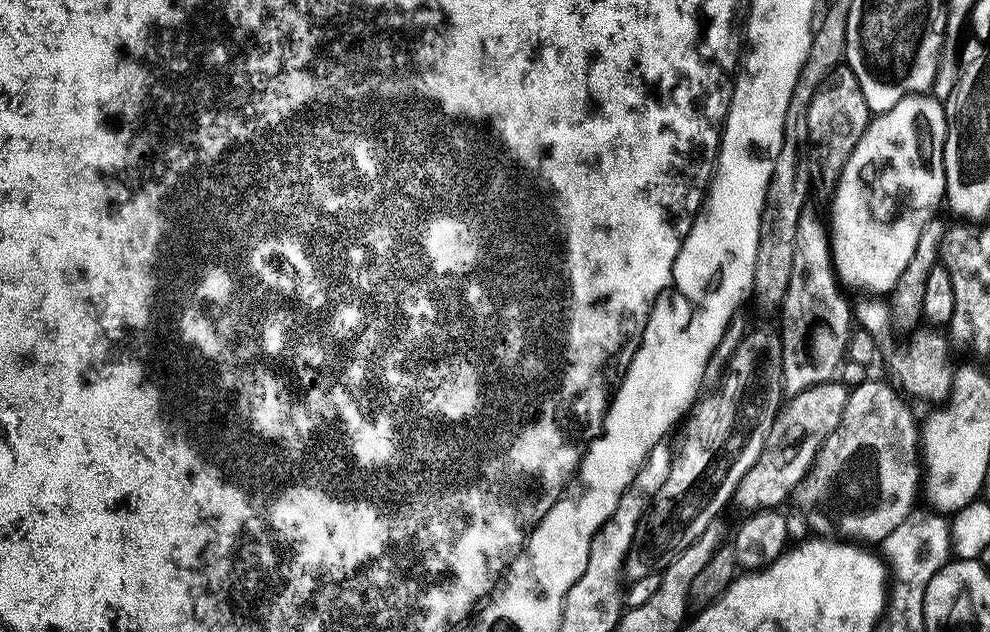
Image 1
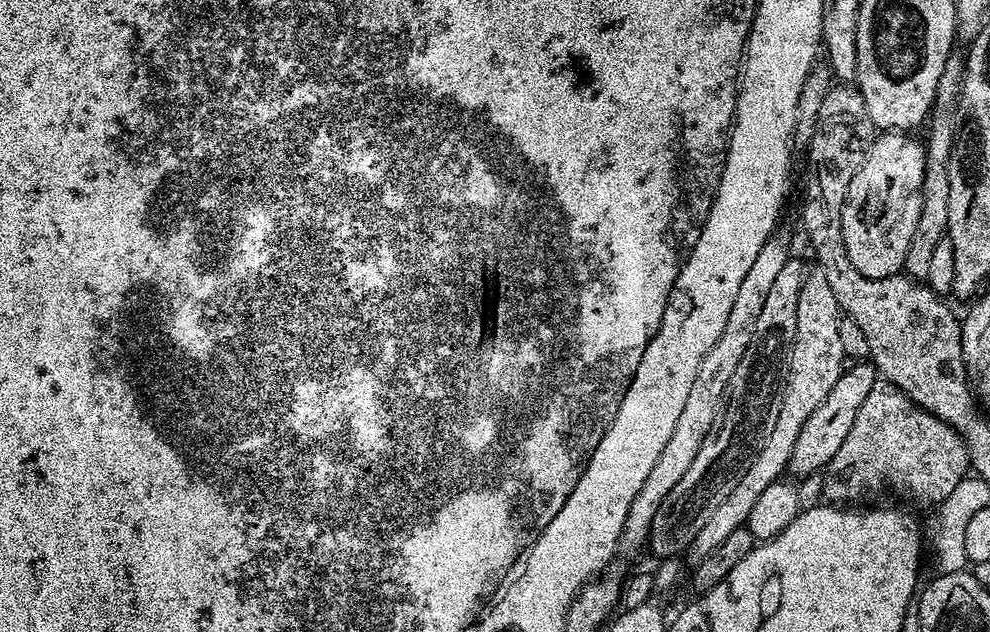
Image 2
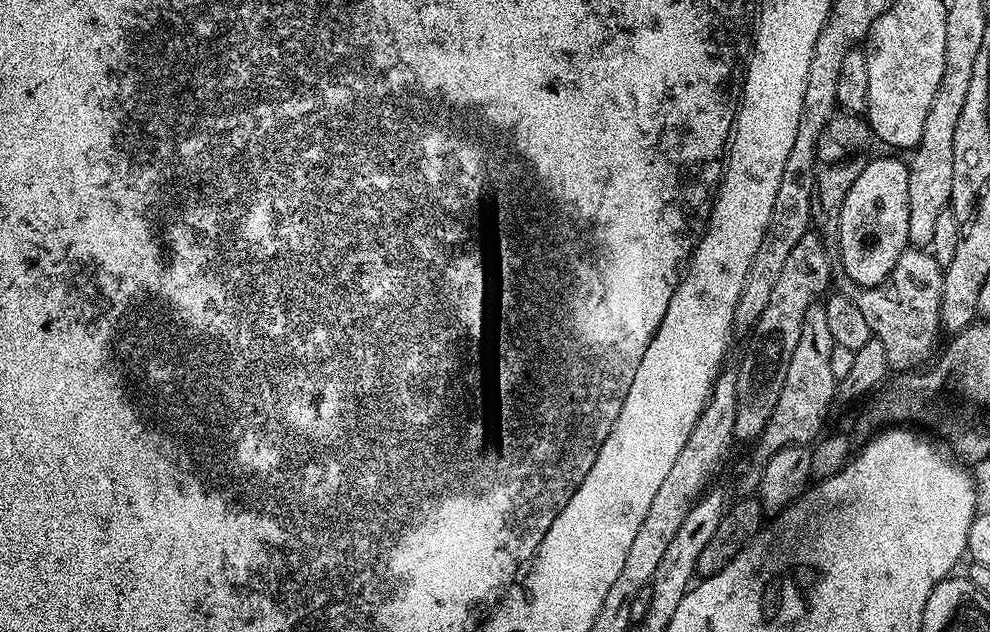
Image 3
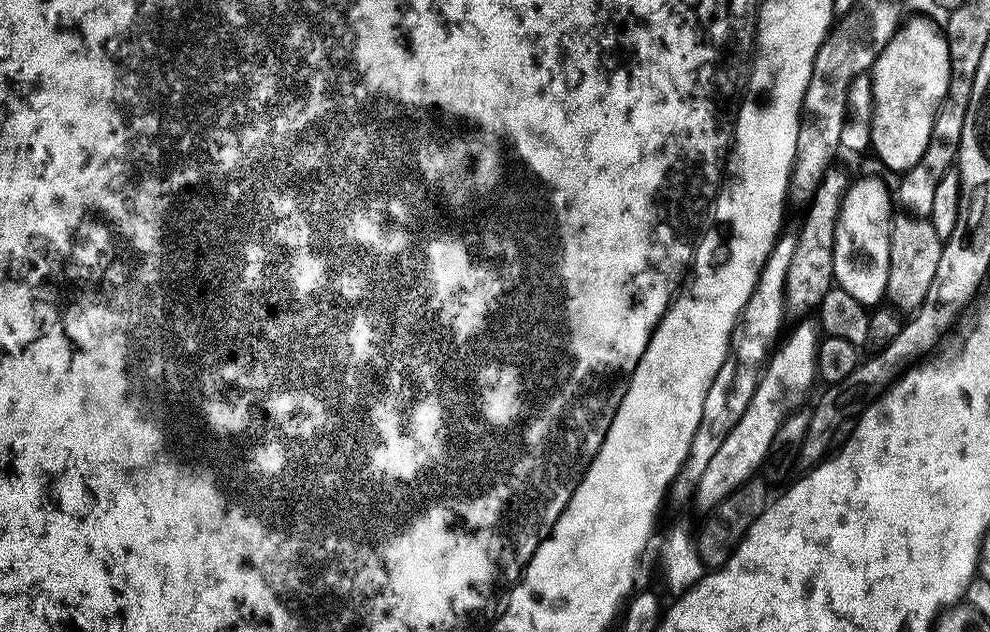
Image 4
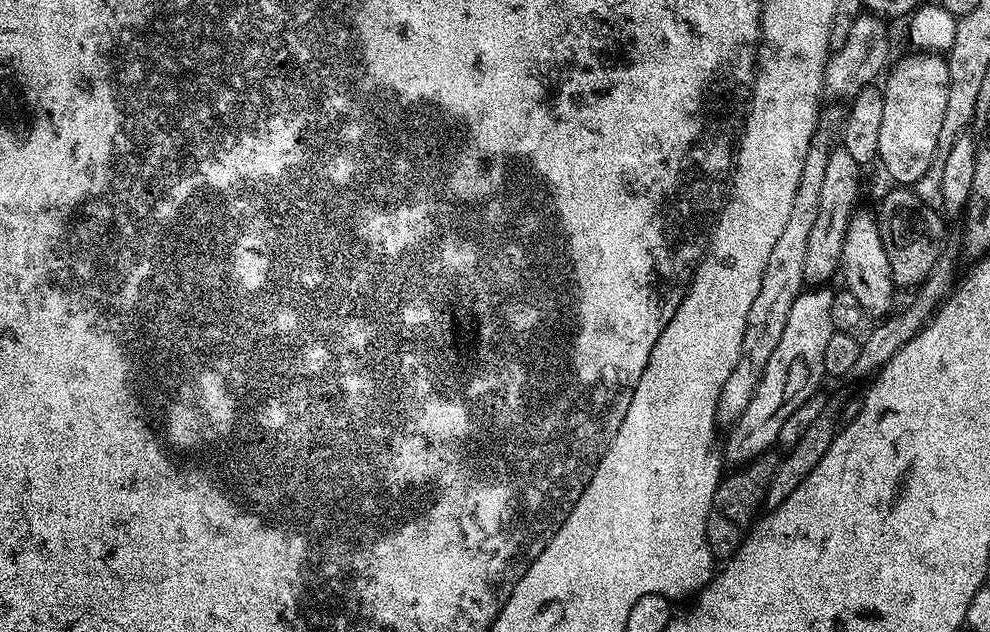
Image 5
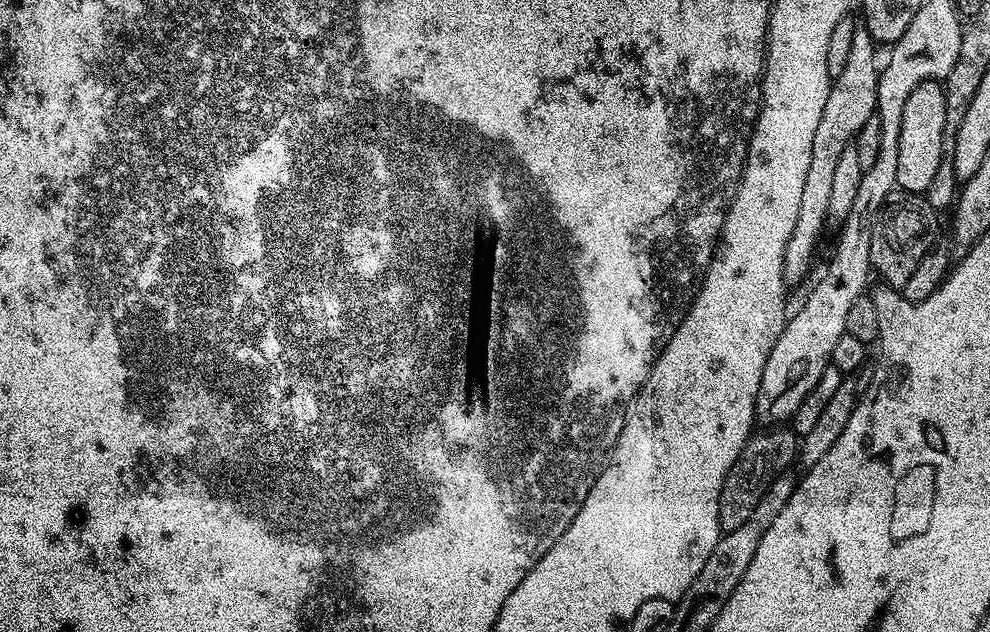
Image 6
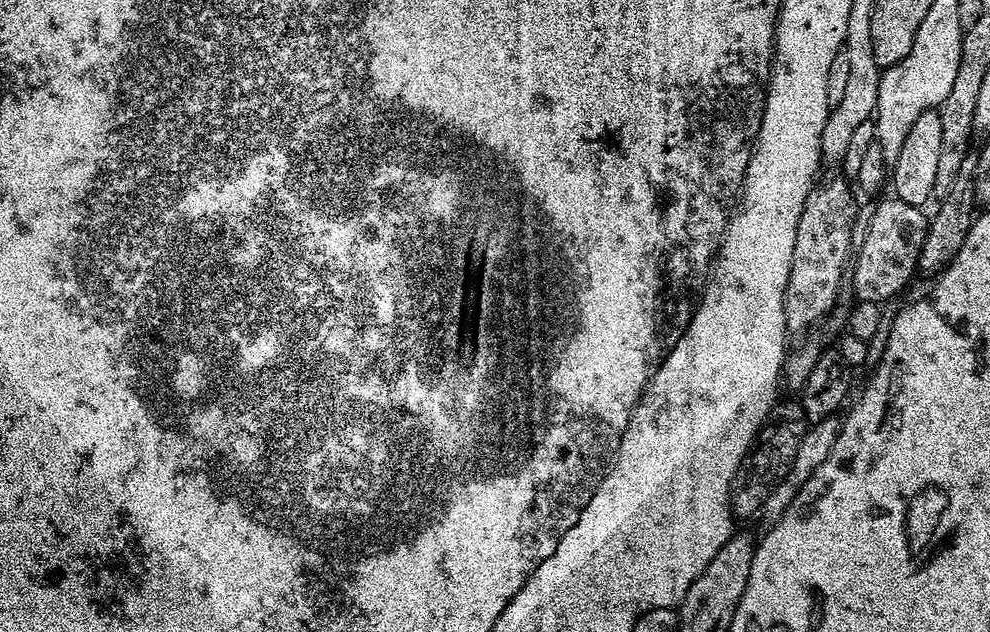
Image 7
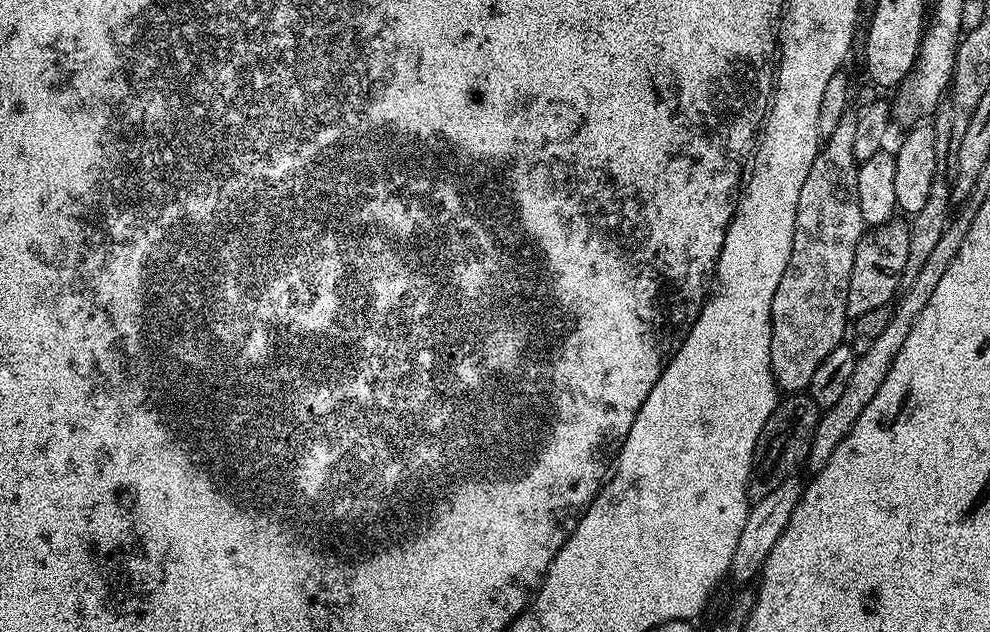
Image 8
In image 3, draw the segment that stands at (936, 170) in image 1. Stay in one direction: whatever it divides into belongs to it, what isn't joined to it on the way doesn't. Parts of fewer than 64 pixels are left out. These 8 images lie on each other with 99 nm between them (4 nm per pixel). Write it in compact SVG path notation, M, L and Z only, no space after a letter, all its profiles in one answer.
M880 156L877 160L869 159L858 174L857 180L846 194L845 205L842 206L840 239L838 253L840 264L844 272L860 284L861 289L872 288L882 283L894 270L895 263L905 249L909 247L908 223L910 210L908 209L908 166L902 159L895 160L892 156Z

